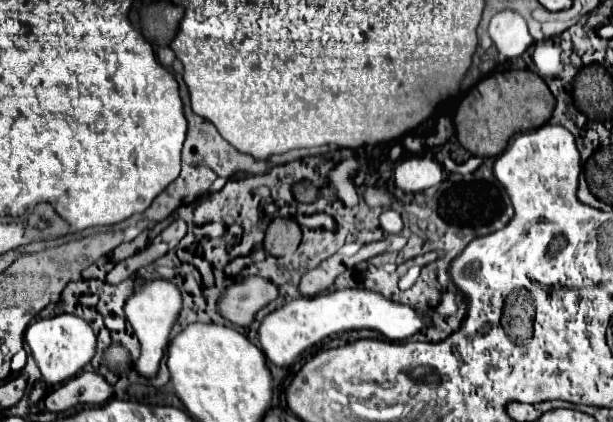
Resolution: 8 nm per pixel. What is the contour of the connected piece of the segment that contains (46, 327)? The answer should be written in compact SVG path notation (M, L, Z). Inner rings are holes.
M58 314L54 318L30 324L30 328L26 330L26 344L32 350L32 356L42 372L42 378L48 384L62 384L68 378L76 376L95 356L97 338L92 327L84 319L74 314ZM74 348L76 348L76 368L74 368Z

